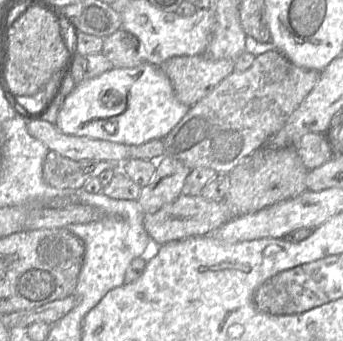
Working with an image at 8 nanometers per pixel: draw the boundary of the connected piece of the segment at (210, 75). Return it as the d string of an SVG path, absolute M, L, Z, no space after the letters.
M185 55L172 57L159 67L170 79L176 98L192 107L234 71L234 62Z

